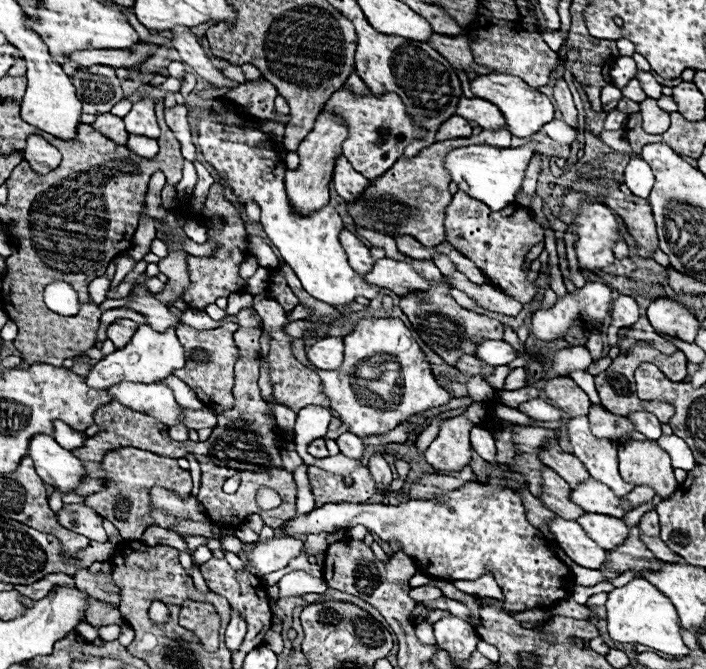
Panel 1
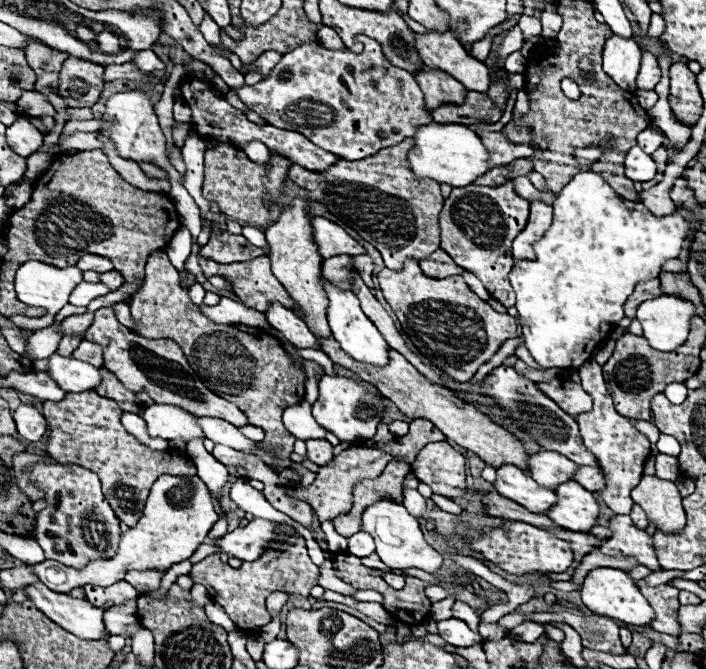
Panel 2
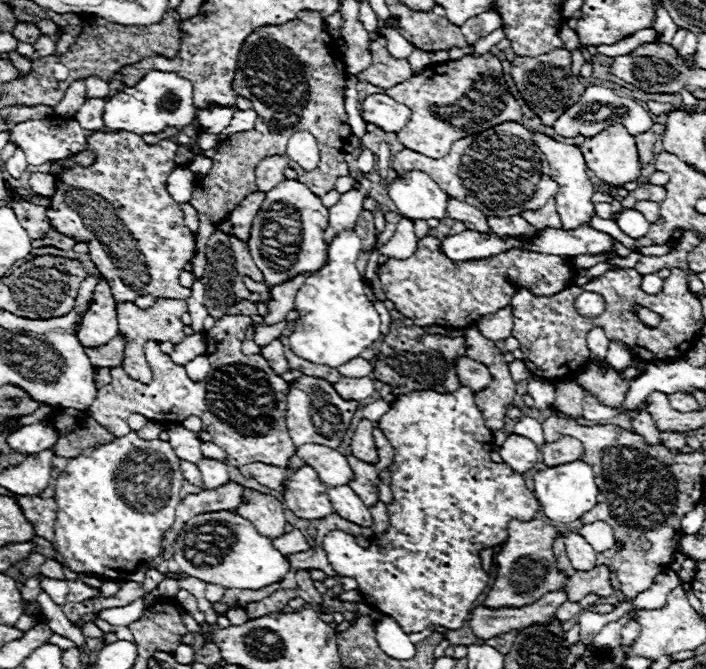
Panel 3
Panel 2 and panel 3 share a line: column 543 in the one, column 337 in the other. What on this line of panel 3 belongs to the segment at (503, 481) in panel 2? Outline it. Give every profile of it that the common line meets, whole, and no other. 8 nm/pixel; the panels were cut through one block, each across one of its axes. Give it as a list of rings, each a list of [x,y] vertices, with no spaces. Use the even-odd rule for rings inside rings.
[[[336,486],[328,488],[328,498],[332,502],[332,508],[342,518],[348,518],[350,522],[368,528],[372,526],[372,514],[368,506],[358,498],[358,494],[350,486]]]

